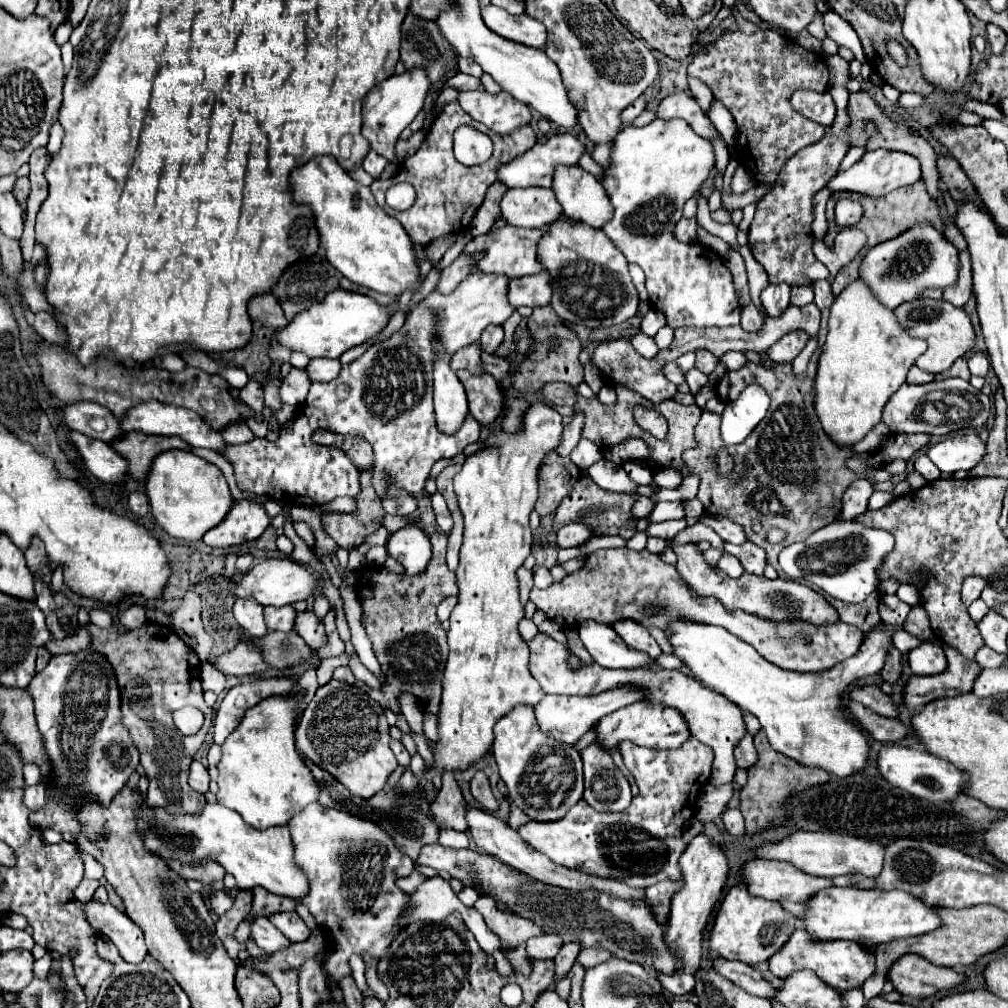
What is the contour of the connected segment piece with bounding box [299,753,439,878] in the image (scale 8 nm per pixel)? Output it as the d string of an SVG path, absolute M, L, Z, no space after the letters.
M299 753L305 761L307 761L307 767L311 769L317 785L319 785L319 803L325 805L325 807L339 807L339 809L345 809L347 813L353 813L355 817L361 817L361 819L367 819L367 821L375 821L375 825L381 825L381 829L387 829L389 835L395 835L395 845L399 851L403 851L405 855L409 855L415 863L415 868L422 873L425 877L431 878L437 875L437 871L431 867L417 865L417 853L423 845L427 843L437 843L439 839L439 829L437 825L433 823L433 819L429 817L429 805L425 805L425 801L419 801L417 805L409 803L409 793L417 793L417 779L415 775L411 773L411 769L407 767L405 773L401 775L399 779L399 787L395 787L393 791L381 791L379 795L373 795L371 799L363 799L363 797L357 797L357 795L351 795L339 781L335 781L331 777L331 773L327 773L325 769L313 765L303 753Z

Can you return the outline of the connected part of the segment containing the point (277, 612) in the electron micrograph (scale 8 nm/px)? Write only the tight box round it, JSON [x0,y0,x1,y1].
[263,605,297,631]

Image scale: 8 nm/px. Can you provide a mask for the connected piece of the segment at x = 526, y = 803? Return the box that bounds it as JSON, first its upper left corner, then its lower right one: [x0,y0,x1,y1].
[493,705,583,823]

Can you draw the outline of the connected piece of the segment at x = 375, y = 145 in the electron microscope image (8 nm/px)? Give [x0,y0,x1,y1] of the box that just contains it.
[362,69,431,165]

